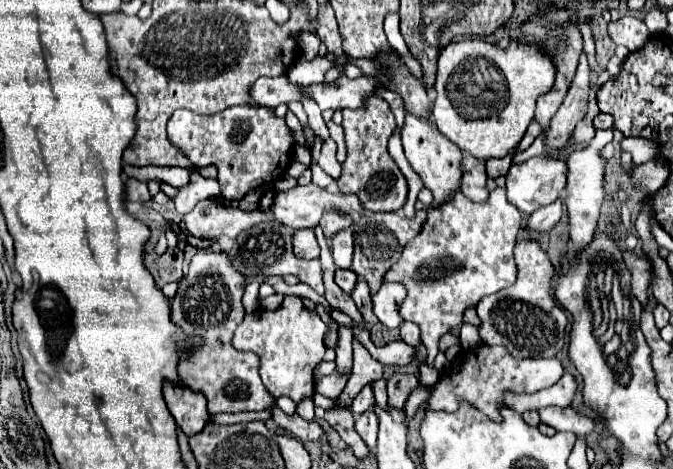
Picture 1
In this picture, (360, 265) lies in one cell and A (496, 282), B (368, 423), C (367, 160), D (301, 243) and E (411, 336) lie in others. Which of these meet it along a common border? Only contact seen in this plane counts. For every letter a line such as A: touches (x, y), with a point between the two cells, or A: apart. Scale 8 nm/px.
A: touches (406, 245)
B: apart
C: touches (383, 212)
D: apart
E: apart

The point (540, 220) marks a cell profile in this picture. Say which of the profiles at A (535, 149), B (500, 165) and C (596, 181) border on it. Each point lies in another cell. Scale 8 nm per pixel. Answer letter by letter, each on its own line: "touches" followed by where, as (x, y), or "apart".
A: apart
B: apart
C: touches (563, 203)

